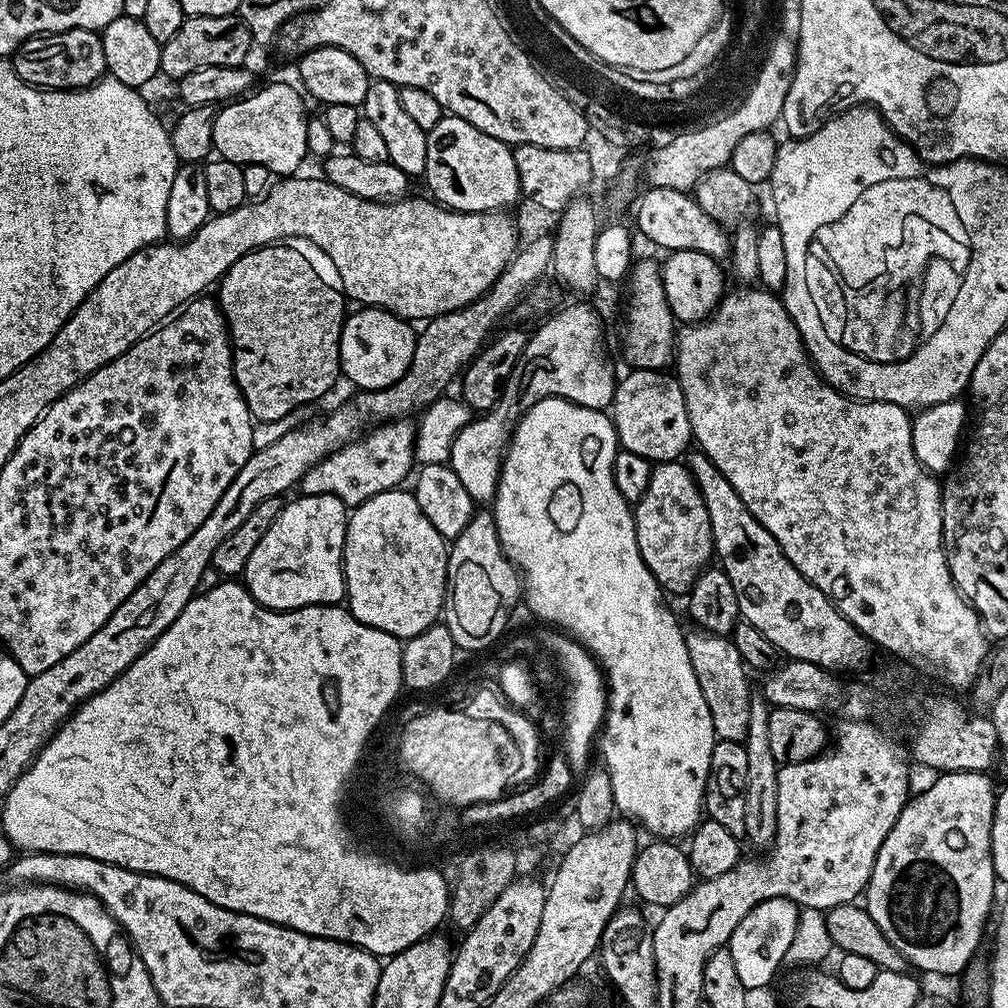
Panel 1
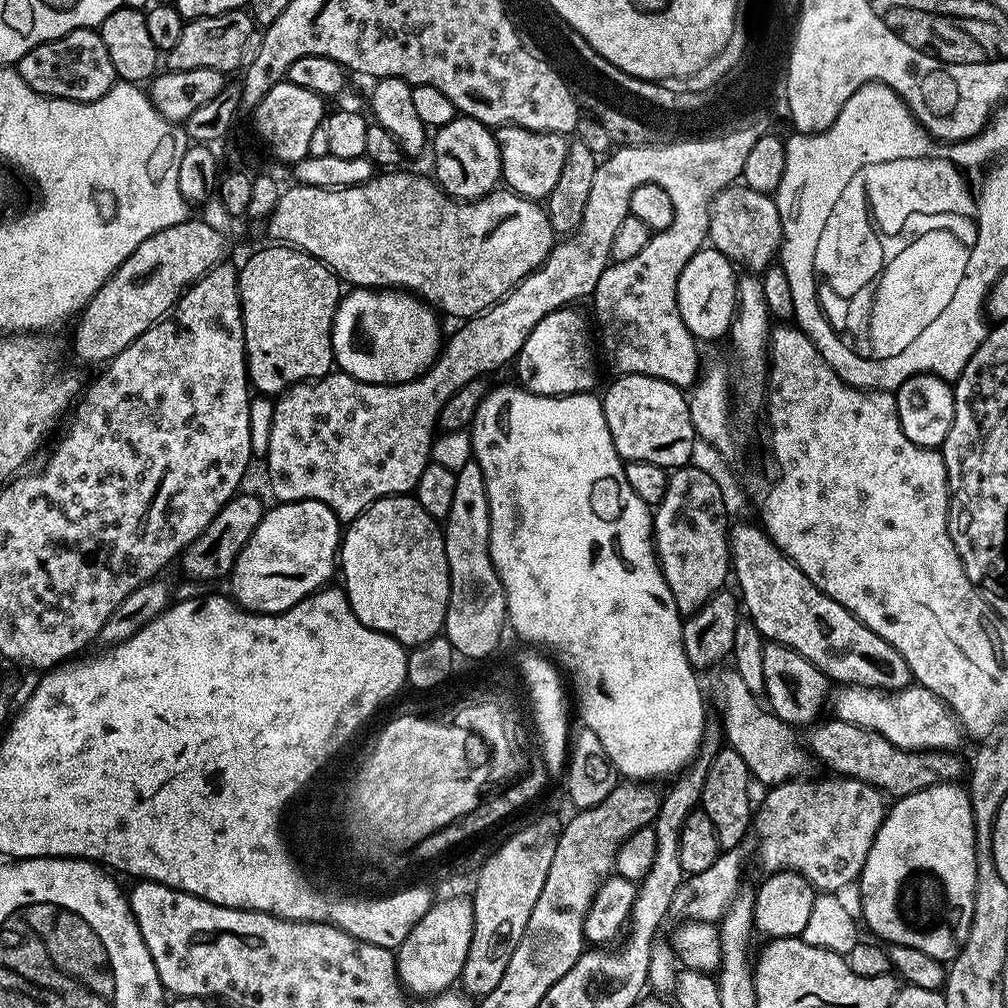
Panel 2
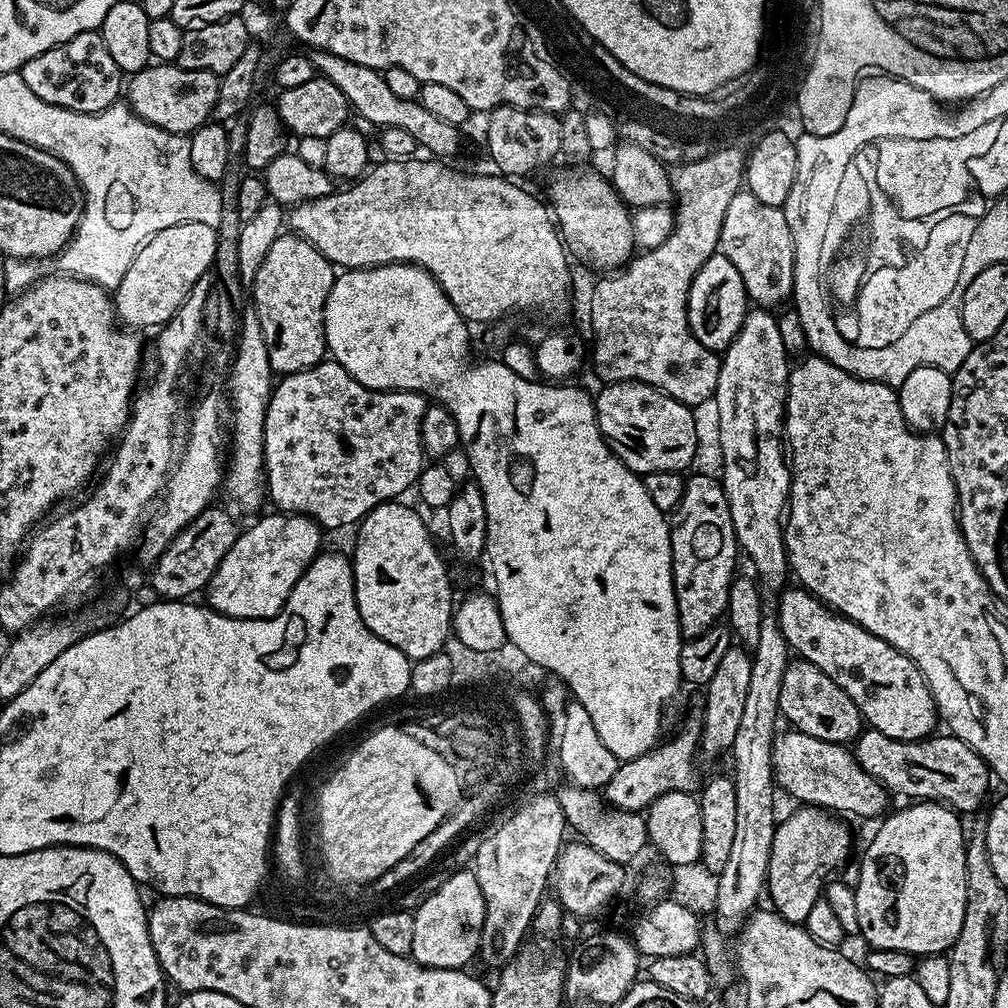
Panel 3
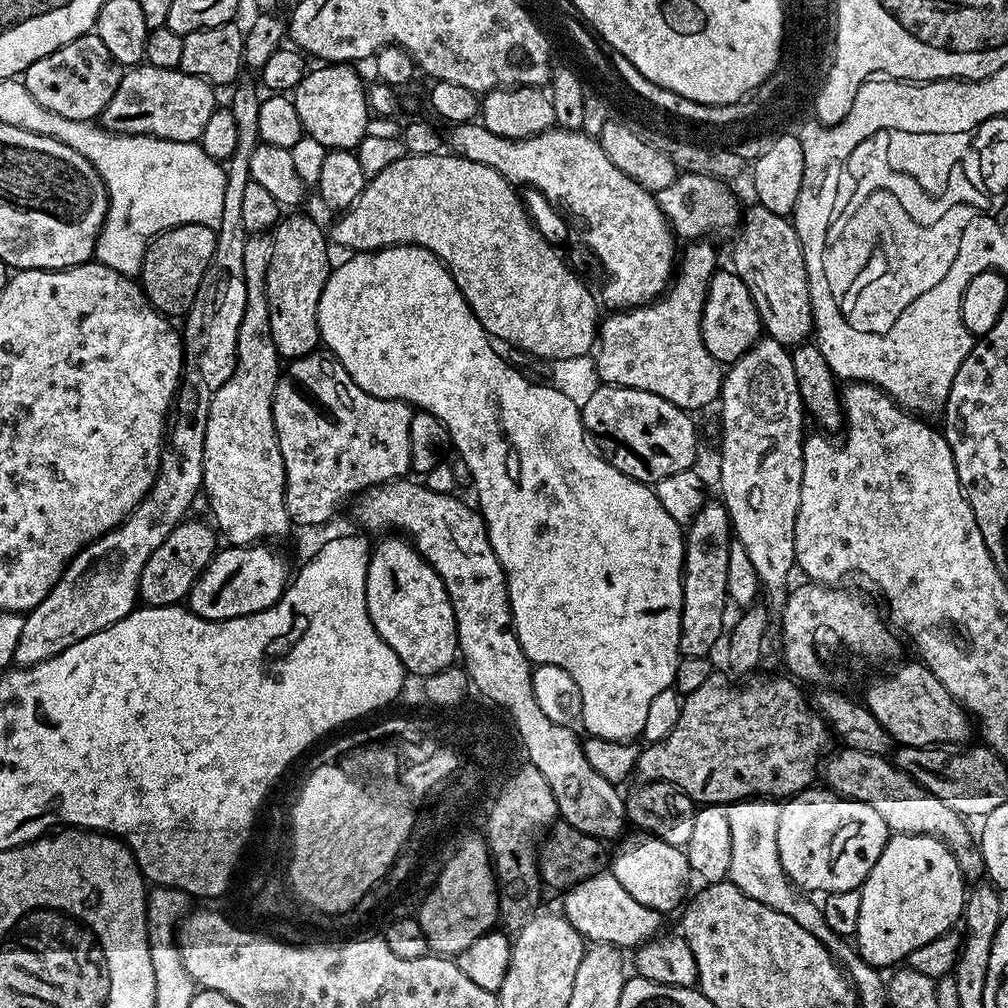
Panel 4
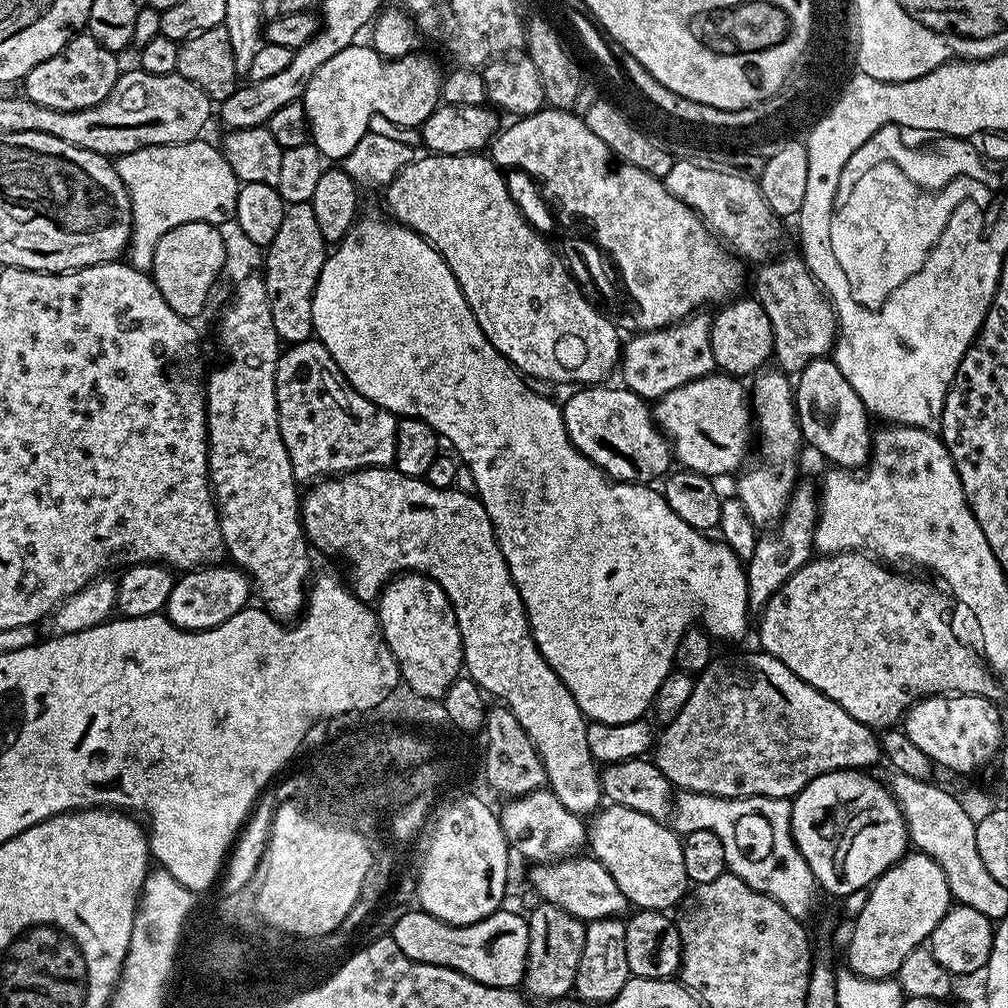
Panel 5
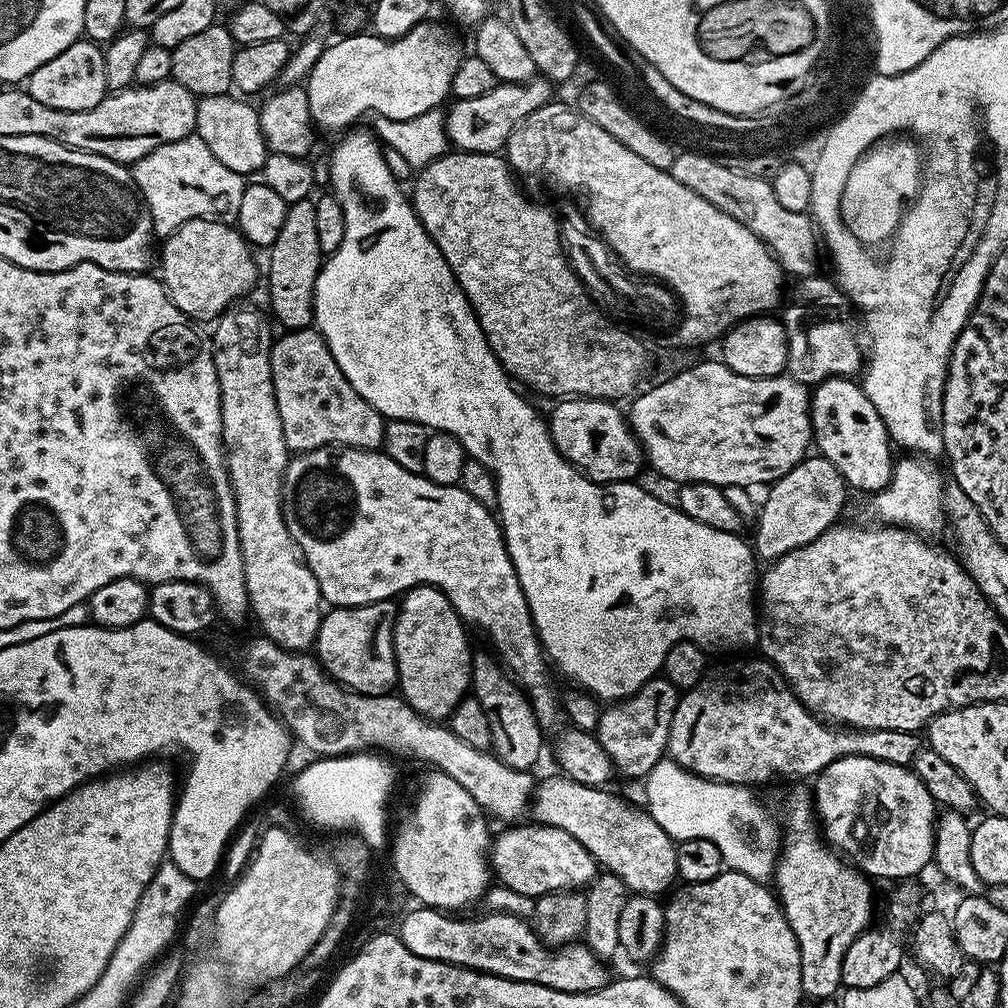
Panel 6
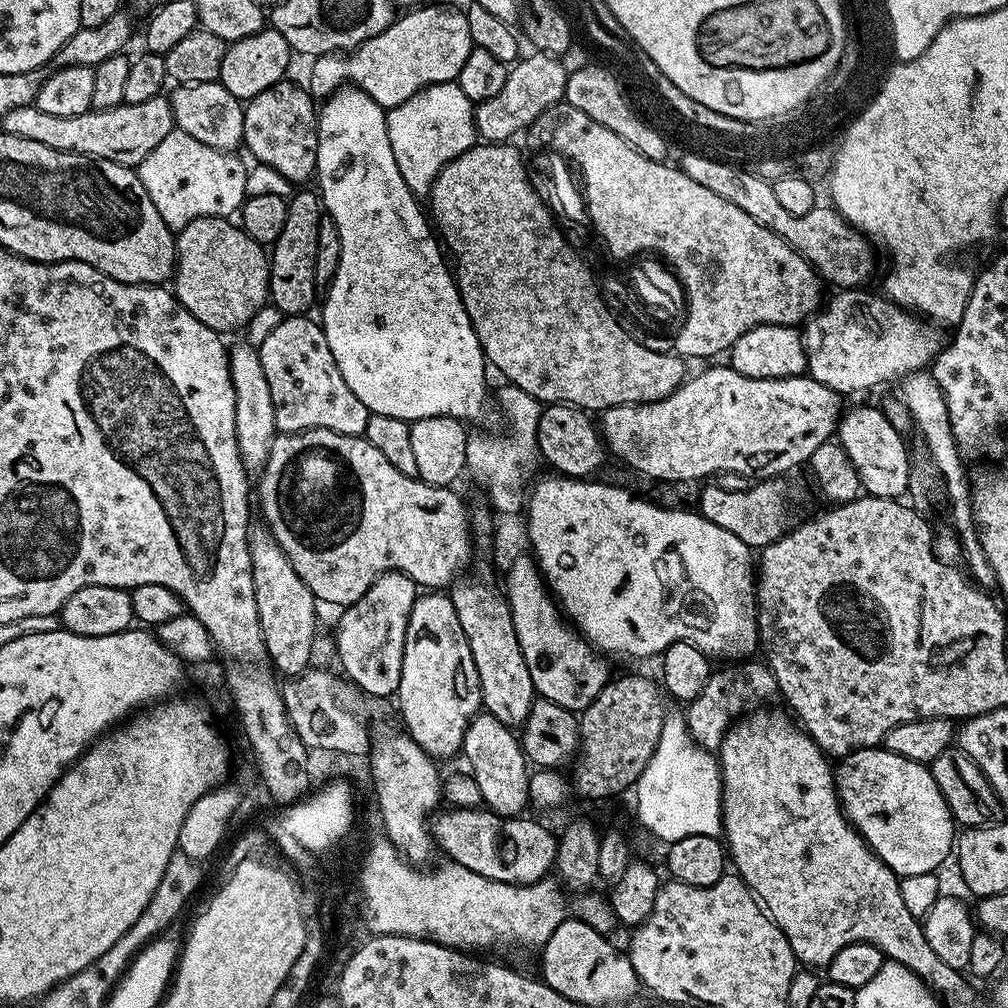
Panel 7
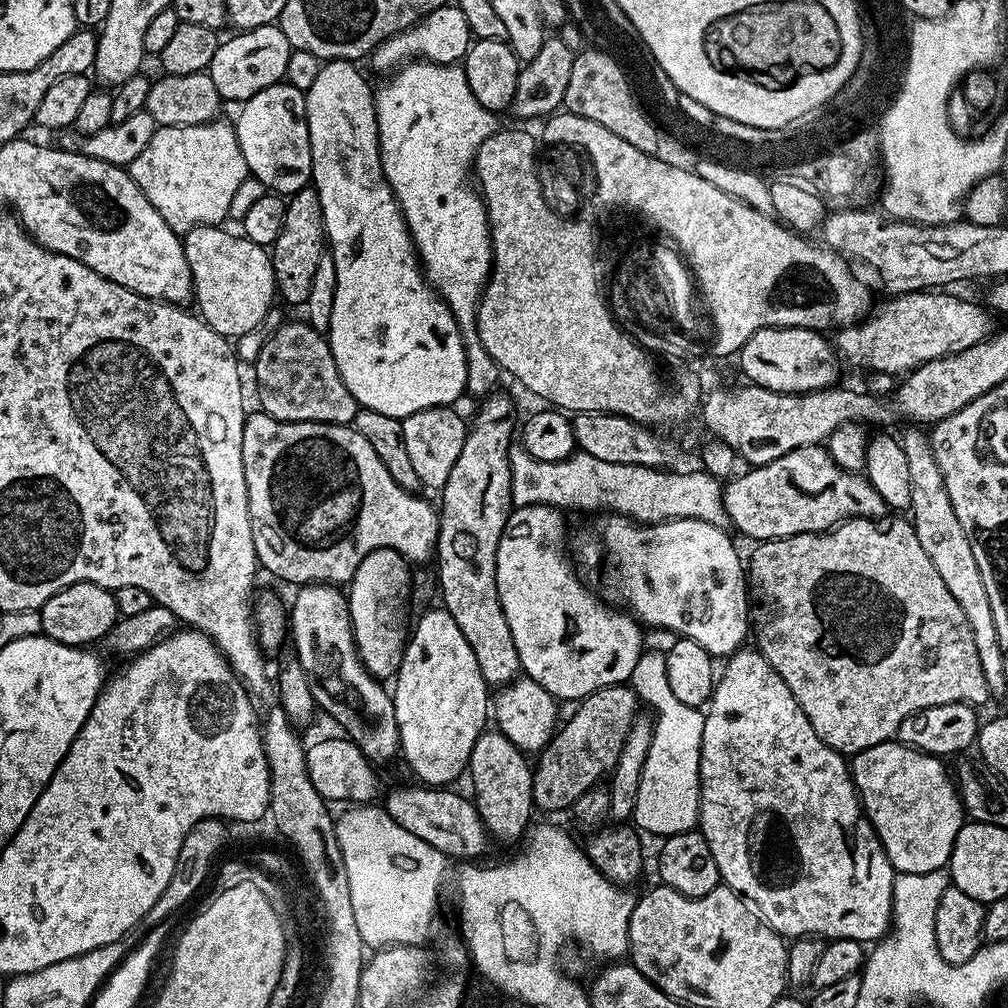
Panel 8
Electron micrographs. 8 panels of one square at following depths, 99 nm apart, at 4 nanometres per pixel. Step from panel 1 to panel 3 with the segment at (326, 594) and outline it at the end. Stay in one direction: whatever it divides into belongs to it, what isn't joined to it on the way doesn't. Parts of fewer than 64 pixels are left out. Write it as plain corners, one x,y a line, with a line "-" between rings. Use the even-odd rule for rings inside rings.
275,515
245,527
226,558
218,562
218,570
214,570
206,589
207,607
235,620
265,620
283,610
298,578
322,551
322,529
309,516

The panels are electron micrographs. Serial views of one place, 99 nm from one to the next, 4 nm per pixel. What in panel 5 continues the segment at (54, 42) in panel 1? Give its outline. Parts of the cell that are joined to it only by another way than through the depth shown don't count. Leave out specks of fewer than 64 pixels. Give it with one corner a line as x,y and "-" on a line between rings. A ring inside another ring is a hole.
73,35
68,44
58,50
58,54
46,58
46,62
38,62
34,70
24,75
23,95
38,106
63,112
77,112
90,106
98,106
98,102
102,102
110,94
110,90
114,90
122,71
122,65
116,60
119,60
117,53
106,50
106,46
98,43
93,36

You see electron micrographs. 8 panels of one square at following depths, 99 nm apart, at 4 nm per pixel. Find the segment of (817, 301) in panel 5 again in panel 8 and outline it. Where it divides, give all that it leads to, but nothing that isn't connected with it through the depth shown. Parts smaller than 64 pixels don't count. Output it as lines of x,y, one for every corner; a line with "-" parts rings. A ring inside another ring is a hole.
925,290
885,299
880,309
870,311
863,320
835,333
834,347
841,361
866,368
869,373
908,374
920,364
960,353
993,334
994,318
985,305
946,293

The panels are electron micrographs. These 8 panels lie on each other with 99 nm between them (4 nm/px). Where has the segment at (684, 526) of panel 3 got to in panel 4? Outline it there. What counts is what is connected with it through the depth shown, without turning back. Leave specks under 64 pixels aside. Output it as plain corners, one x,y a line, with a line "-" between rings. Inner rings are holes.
706,502
687,525
684,538
684,581
682,614
678,646
681,657
708,658
726,632
724,607
729,607
727,594
727,559
730,555
730,523
723,503

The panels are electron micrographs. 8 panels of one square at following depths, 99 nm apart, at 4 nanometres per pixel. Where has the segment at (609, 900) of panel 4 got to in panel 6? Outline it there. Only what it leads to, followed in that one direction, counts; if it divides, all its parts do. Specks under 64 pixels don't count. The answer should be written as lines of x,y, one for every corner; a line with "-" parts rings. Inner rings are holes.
535,822
508,826
490,844
490,868
503,887
529,898
551,892
587,889
598,875
598,863
566,830

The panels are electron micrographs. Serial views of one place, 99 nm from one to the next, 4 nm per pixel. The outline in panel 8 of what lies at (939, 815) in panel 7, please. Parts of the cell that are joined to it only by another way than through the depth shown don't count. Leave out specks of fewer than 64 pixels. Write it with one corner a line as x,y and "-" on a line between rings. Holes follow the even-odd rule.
899,742
870,746
850,760
852,781
888,861
897,873
938,871
952,857
958,830
966,822
960,793
938,756
908,748

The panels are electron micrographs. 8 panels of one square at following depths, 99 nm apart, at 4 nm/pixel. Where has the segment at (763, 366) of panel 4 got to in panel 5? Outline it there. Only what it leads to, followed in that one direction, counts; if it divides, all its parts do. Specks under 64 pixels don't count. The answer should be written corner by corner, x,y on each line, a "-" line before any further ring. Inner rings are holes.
771,368
762,370
758,372
754,377
752,382
754,382
753,386
750,386
750,405
752,409
752,416
754,419
754,428
756,431
756,440
759,440
758,442
758,454
761,457
758,464
754,465
752,468
747,467
738,477
738,490
736,490
736,496
741,500
742,504
745,506
745,510
747,511
747,514
750,519
753,520
755,525
758,528
766,528
764,526
771,524
775,525
782,515
784,514
788,502
790,500
790,497
796,488
798,484
798,462
800,460
800,450
801,448
804,448
804,441
802,437
802,432
800,425
798,423
798,418
797,418
797,411
796,411
796,403
795,403
795,393
794,393
794,386
793,383
791,382
791,379
783,372
781,372
779,369
773,368
773,370
770,370

